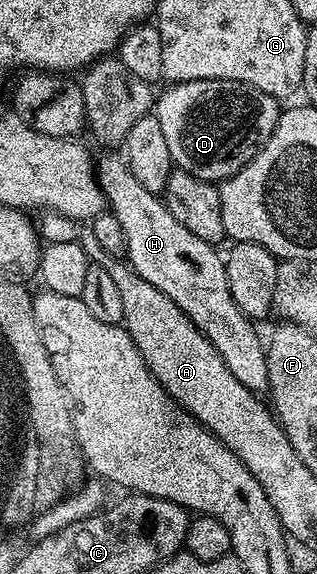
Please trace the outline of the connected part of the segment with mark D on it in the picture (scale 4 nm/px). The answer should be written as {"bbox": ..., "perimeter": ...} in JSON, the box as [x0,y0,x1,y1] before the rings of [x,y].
{"bbox":[153,80,281,184],"perimeter":[[[189,80],[168,85],[166,88],[168,90],[164,94],[158,95],[153,113],[161,120],[161,129],[165,131],[171,161],[178,169],[197,176],[197,180],[205,180],[212,184],[221,184],[226,178],[241,172],[241,168],[245,168],[245,164],[249,164],[249,160],[257,156],[259,149],[269,140],[281,113],[280,99],[244,82]]]}

